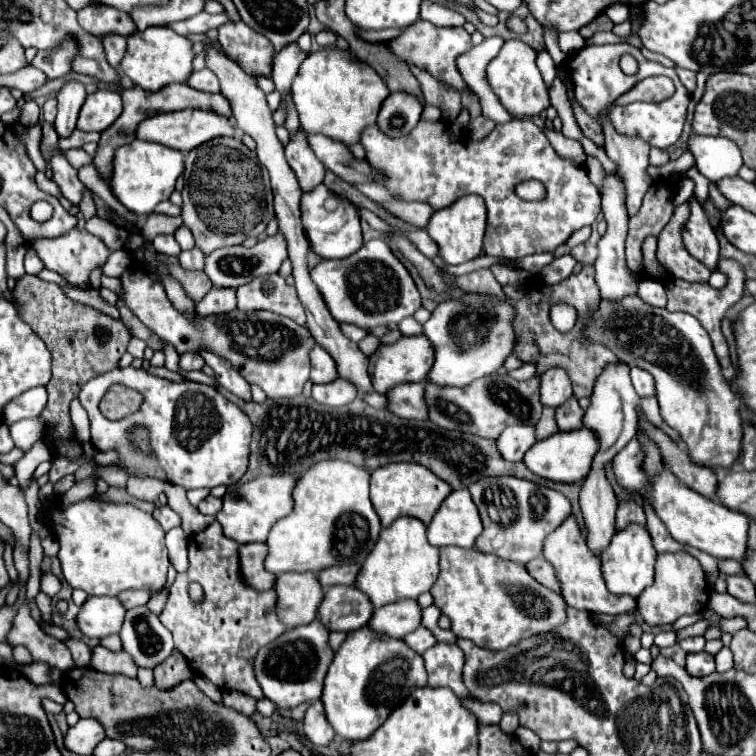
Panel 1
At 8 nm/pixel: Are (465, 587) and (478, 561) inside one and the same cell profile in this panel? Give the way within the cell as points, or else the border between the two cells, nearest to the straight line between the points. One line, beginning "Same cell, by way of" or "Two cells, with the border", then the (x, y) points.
Same cell, by way of (470, 567)

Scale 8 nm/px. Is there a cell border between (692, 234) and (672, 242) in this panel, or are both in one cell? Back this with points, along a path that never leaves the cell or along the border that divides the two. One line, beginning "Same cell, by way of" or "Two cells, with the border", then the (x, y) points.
Two cells, with the border (689, 201), (690, 213), (688, 221), (681, 231), (682, 242), (684, 243), (684, 248), (711, 271)

